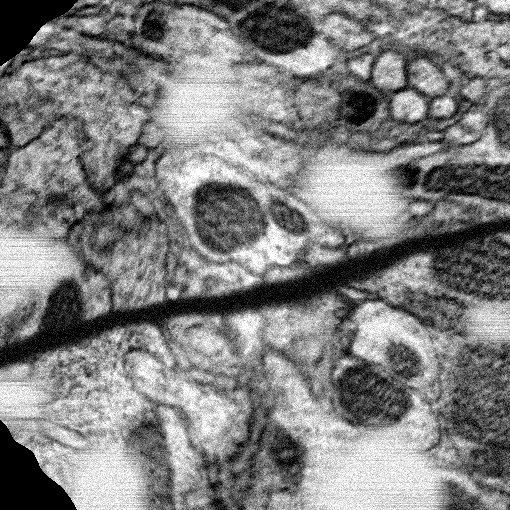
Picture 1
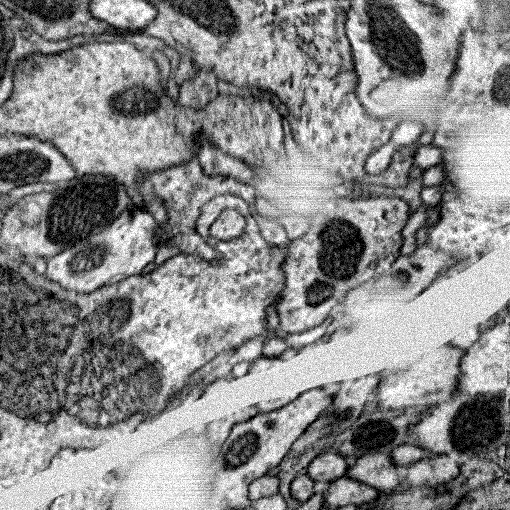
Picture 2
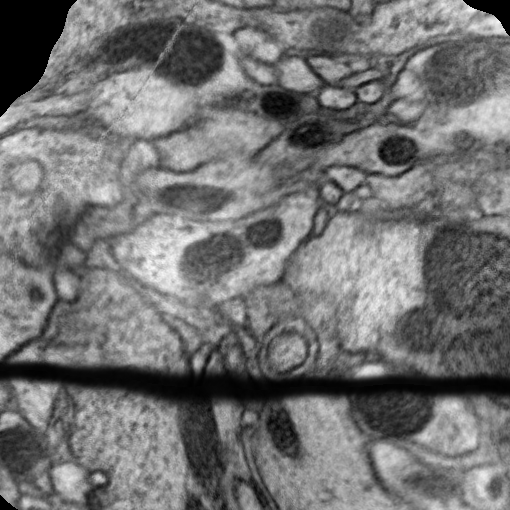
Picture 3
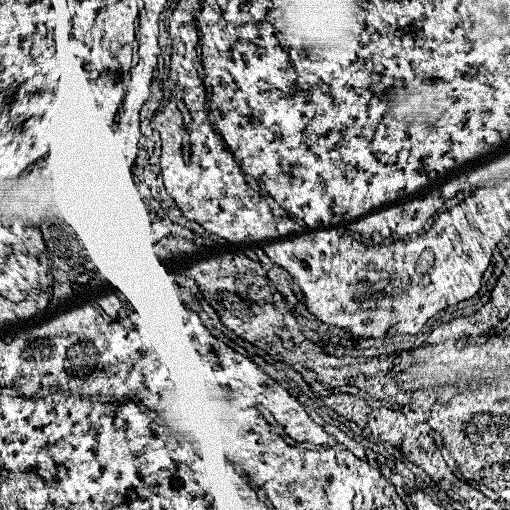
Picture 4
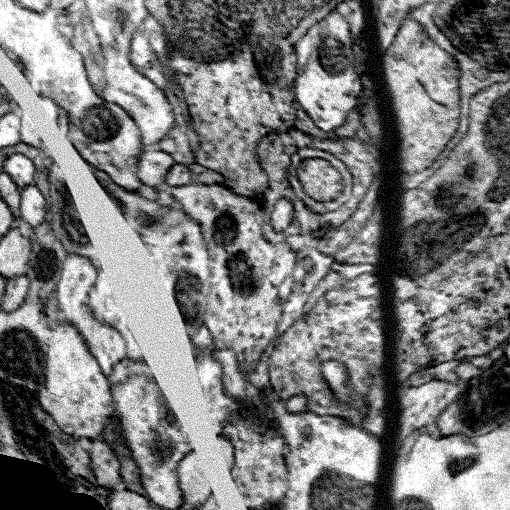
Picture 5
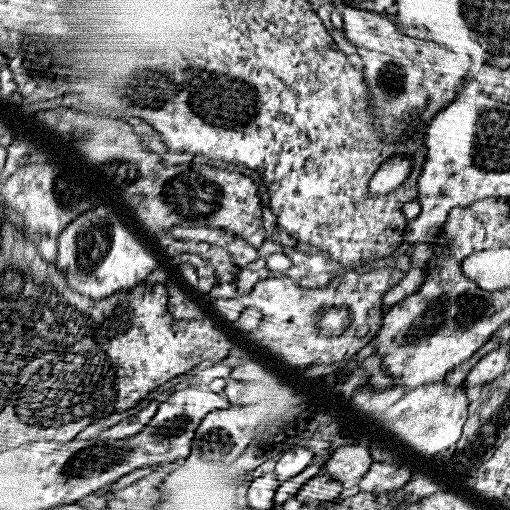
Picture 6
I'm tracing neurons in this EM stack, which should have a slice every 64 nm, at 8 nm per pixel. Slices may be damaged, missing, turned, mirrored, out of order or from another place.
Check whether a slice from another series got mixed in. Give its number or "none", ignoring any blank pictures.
4

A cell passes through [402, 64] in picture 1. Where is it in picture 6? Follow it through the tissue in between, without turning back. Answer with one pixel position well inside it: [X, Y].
[348, 463]

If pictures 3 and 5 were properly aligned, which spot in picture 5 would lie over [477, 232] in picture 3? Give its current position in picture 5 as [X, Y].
[166, 18]

